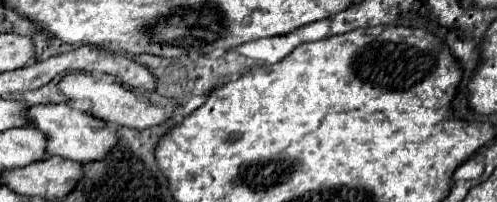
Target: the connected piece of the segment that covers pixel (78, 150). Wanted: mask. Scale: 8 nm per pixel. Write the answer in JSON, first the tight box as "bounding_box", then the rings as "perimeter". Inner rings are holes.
{"bounding_box":[27,104,117,162],"perimeter":[[[45,104],[45,106],[31,106],[27,114],[33,118],[33,124],[47,132],[49,136],[49,154],[69,158],[75,162],[93,162],[103,160],[115,146],[117,146],[117,130],[111,130],[107,122],[95,118],[89,112],[75,110],[67,104]]]}

